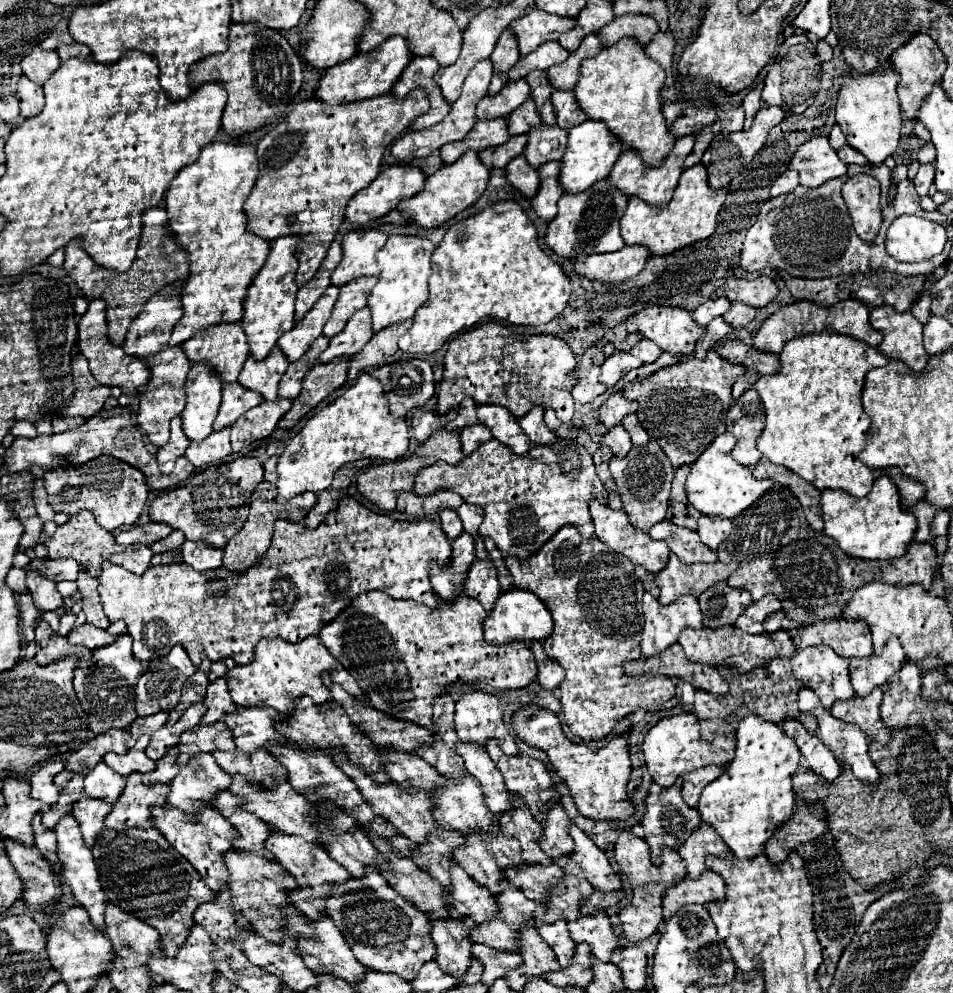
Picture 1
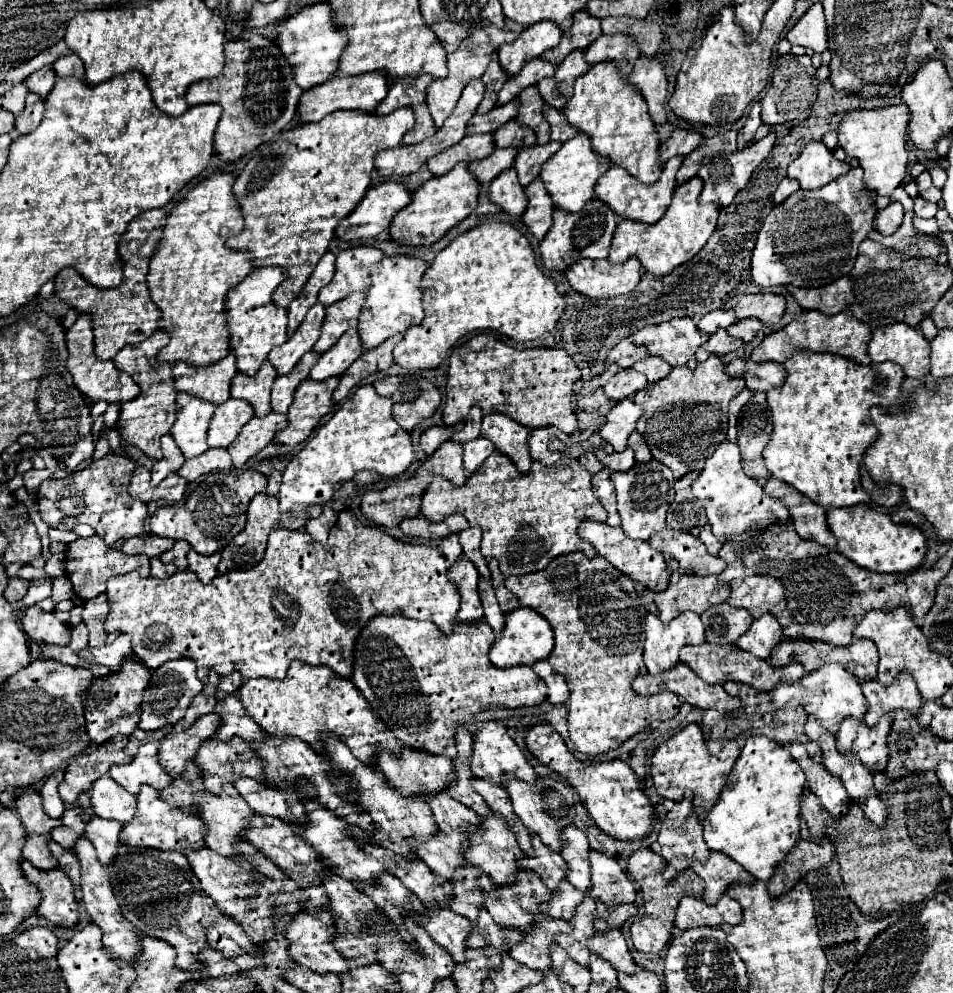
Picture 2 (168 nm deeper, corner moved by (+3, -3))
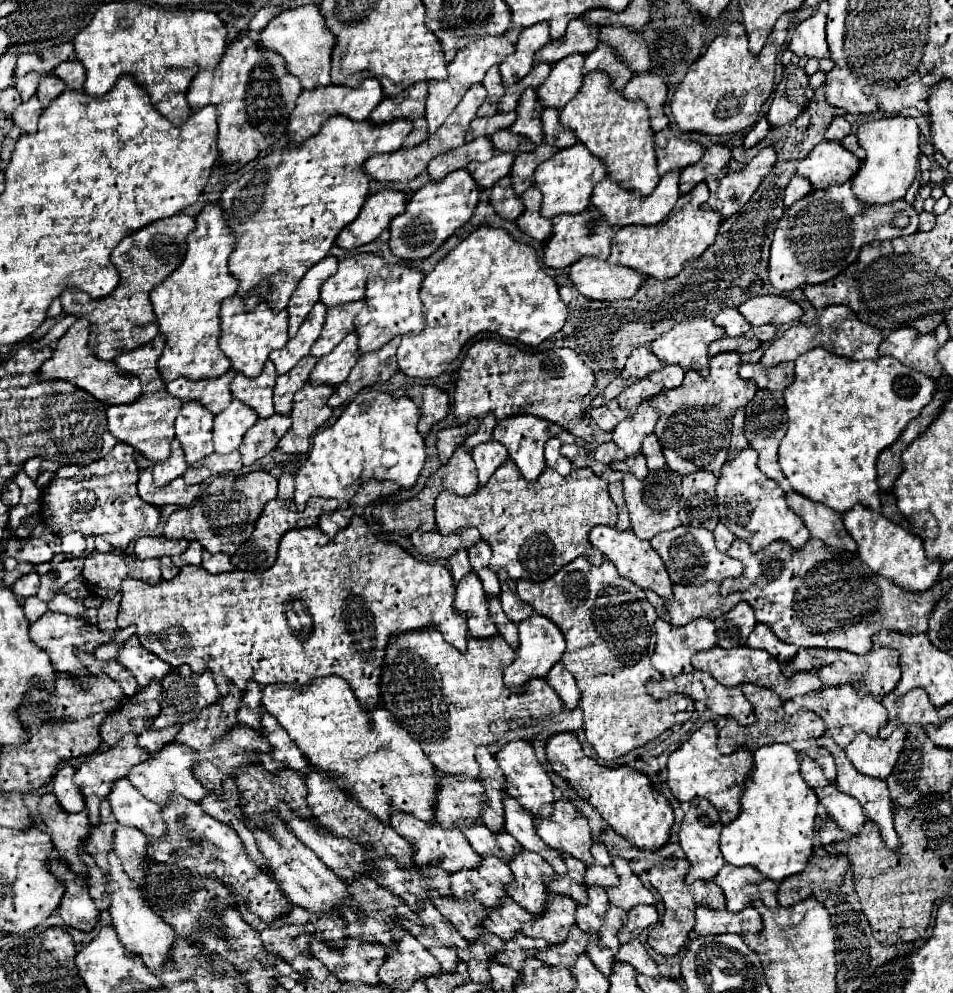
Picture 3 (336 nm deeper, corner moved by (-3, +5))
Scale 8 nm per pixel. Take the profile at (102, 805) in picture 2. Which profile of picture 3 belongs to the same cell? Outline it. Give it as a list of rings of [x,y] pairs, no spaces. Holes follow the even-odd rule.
[[[128,779],[114,783],[114,791],[110,791],[108,801],[120,825],[136,827],[152,839],[166,835],[166,823],[162,823],[160,805],[142,799],[142,795],[138,795],[138,789],[134,789]]]

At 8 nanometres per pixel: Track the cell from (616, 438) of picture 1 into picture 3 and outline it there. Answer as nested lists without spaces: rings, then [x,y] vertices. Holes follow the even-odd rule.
[[[640,453],[640,455],[634,455],[634,457],[628,457],[626,461],[622,463],[612,463],[610,465],[614,471],[622,471],[622,473],[632,473],[636,475],[638,479],[646,479],[648,475],[648,467],[646,467],[646,457]]]

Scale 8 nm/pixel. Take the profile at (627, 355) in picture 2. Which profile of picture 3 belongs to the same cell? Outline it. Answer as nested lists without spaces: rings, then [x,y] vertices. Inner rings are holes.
[[[638,347],[632,351],[632,355],[628,357],[628,363],[622,371],[624,379],[644,379],[654,371],[660,371],[664,367],[664,363],[646,347]]]

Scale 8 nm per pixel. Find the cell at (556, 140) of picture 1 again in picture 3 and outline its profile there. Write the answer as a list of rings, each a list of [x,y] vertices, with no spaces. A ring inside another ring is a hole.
[[[538,145],[532,153],[522,153],[514,159],[512,171],[510,171],[510,179],[512,179],[512,187],[516,195],[522,195],[530,185],[532,185],[532,175],[536,171],[536,167],[550,159],[558,149],[550,147],[550,145]]]

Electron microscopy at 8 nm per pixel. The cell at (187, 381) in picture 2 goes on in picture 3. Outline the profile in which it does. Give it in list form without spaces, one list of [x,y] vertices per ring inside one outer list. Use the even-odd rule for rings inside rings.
[[[230,369],[226,375],[218,377],[218,379],[206,379],[206,381],[190,381],[186,377],[180,377],[172,383],[166,385],[166,391],[170,391],[170,395],[182,399],[184,403],[188,401],[198,401],[202,403],[208,411],[212,411],[214,415],[222,413],[230,401],[230,381],[234,379],[234,371]]]

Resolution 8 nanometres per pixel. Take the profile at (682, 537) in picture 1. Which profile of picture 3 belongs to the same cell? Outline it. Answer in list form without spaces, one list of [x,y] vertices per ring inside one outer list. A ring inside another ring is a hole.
[[[676,527],[674,531],[664,531],[662,535],[656,535],[650,539],[652,547],[658,551],[662,557],[666,571],[672,579],[674,585],[698,585],[698,583],[708,583],[716,581],[722,583],[724,579],[736,579],[742,575],[742,563],[738,559],[728,557],[726,553],[716,549],[714,535],[702,527]]]

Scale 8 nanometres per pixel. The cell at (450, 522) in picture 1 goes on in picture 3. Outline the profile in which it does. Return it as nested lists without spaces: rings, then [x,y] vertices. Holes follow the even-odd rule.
[[[464,549],[458,551],[456,555],[452,555],[452,557],[448,559],[448,565],[450,565],[452,579],[454,579],[456,583],[470,573],[470,561],[468,561],[468,553],[466,553]]]

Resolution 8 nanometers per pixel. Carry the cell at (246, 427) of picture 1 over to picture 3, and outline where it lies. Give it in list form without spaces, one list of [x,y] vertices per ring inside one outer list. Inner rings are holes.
[[[272,415],[268,419],[258,419],[256,425],[246,431],[244,441],[238,449],[242,455],[242,463],[248,467],[268,455],[278,445],[282,435],[290,429],[290,425],[292,421],[288,415]]]

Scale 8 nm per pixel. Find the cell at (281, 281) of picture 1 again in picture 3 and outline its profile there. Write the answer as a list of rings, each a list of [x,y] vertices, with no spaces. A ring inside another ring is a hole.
[[[230,297],[222,303],[220,311],[220,349],[230,359],[232,369],[246,377],[258,377],[272,349],[282,349],[288,343],[288,313],[274,313],[264,301],[250,313],[244,311],[244,299]]]

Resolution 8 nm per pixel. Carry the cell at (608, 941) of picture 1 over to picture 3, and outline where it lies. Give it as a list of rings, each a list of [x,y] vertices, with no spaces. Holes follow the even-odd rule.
[[[632,939],[630,943],[620,945],[620,949],[616,953],[616,961],[630,963],[642,975],[650,975],[650,977],[658,977],[660,975],[658,965],[650,959],[650,955],[646,953],[646,947],[638,939]]]

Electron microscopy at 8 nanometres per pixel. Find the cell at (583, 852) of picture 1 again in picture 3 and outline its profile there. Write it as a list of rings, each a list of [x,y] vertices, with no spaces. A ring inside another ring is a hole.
[[[614,859],[614,867],[620,877],[620,885],[608,889],[608,897],[612,905],[624,911],[630,911],[636,905],[656,905],[654,895],[642,885],[638,875],[634,875],[634,871],[624,859]]]

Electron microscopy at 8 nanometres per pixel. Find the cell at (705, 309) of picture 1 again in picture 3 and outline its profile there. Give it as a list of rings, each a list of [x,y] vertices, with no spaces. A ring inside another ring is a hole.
[[[724,309],[724,311],[720,311],[718,317],[714,319],[714,323],[724,327],[728,337],[740,337],[740,335],[748,333],[750,327],[752,327],[738,309]]]

